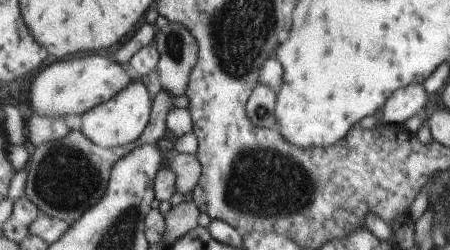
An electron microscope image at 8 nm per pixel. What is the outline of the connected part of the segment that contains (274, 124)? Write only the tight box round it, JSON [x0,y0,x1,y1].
[247,83,281,130]

